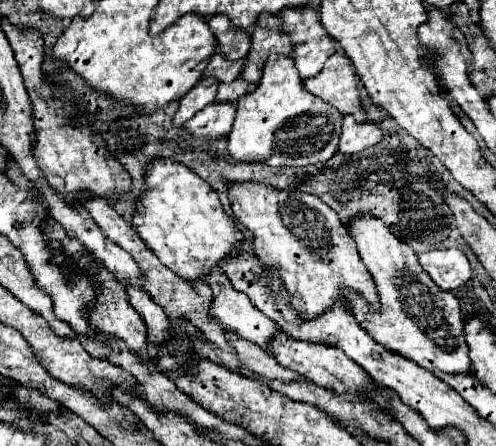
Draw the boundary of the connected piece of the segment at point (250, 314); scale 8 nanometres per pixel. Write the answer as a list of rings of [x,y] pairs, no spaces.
[[[214,270],[214,274],[208,276],[206,280],[214,292],[214,304],[210,308],[210,314],[214,314],[214,318],[220,320],[220,324],[226,328],[226,330],[234,330],[242,340],[248,340],[248,342],[254,342],[256,346],[260,346],[262,350],[270,350],[270,340],[274,338],[274,334],[280,330],[276,326],[276,322],[272,322],[270,318],[266,318],[260,310],[256,310],[256,306],[246,298],[246,294],[238,292],[232,288],[230,280],[226,278],[226,274],[222,274],[220,270]]]

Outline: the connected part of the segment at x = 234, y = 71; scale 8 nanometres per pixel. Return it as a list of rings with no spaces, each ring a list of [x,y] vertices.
[[[214,54],[212,60],[208,62],[208,68],[206,68],[206,76],[212,76],[216,78],[218,82],[224,82],[224,84],[230,84],[238,78],[240,70],[244,66],[244,60],[238,60],[238,62],[228,62],[224,56],[220,54]]]

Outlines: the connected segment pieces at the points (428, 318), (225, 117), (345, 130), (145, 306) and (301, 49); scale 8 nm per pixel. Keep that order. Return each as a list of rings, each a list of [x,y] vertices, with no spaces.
[[[370,214],[356,216],[350,220],[348,230],[358,244],[360,258],[378,286],[382,304],[380,314],[370,314],[364,298],[358,298],[350,290],[344,292],[346,306],[352,310],[354,318],[368,332],[368,336],[388,350],[414,360],[428,372],[440,370],[448,374],[472,374],[468,344],[464,340],[464,316],[456,296],[440,290],[418,264],[414,250],[400,242],[378,218]]]
[[[212,102],[202,108],[194,118],[190,118],[184,128],[194,138],[216,138],[226,136],[234,122],[234,104],[230,102]]]
[[[344,116],[338,152],[346,154],[346,156],[358,154],[358,152],[378,144],[380,140],[382,140],[382,132],[372,122],[362,122],[360,124],[352,116]]]
[[[126,288],[126,292],[128,292],[128,302],[138,310],[148,328],[148,352],[150,356],[156,356],[158,344],[162,344],[170,334],[168,316],[156,302],[152,302],[152,298],[146,292],[138,288]]]
[[[304,6],[302,10],[282,10],[278,16],[282,30],[292,40],[292,58],[300,76],[304,80],[316,76],[324,62],[336,52],[332,38],[320,24],[318,10]]]

